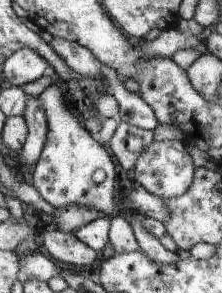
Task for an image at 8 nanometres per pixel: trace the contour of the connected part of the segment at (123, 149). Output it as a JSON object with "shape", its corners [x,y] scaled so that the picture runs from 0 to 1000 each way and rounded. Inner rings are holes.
{"shape":[[[536,416],[509,468],[491,478],[509,529],[568,584],[599,577],[635,515],[694,481],[694,447]]]}

